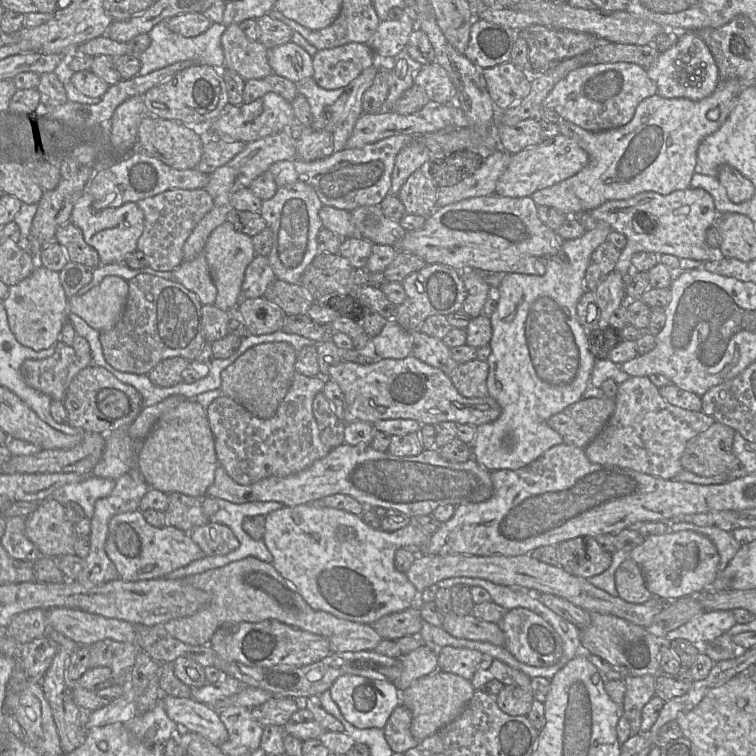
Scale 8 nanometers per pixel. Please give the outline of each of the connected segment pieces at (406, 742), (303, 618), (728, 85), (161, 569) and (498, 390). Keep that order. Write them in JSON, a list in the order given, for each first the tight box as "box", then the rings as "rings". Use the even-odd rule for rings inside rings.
[{"box":[384,703,419,753],"rings":[[[400,703],[391,713],[384,730],[386,741],[395,753],[405,753],[419,744],[411,733],[412,713]]]},{"box":[163,557,382,653],"rings":[[[247,557],[220,568],[191,575],[184,580],[193,587],[209,593],[211,602],[192,616],[170,620],[163,626],[172,637],[191,646],[208,644],[216,630],[224,624],[257,623],[264,620],[277,620],[324,636],[329,641],[331,653],[375,650],[382,640],[372,625],[341,619],[328,612],[313,609],[272,563],[263,562],[255,557]]]},{"box":[531,79,743,217],"rings":[[[731,79],[731,80],[719,81],[714,92],[711,95],[709,95],[708,97],[703,98],[699,101],[693,101],[693,100],[689,100],[689,99],[685,99],[685,98],[663,98],[663,97],[659,96],[658,94],[656,94],[656,95],[653,95],[651,97],[644,99],[642,102],[640,102],[638,104],[636,111],[634,113],[634,116],[628,124],[626,124],[622,127],[619,127],[617,129],[601,131],[601,132],[587,131],[587,130],[569,122],[569,121],[566,121],[560,117],[560,121],[558,121],[560,134],[574,140],[583,150],[585,150],[589,156],[589,162],[583,169],[581,169],[574,176],[572,176],[566,180],[563,180],[563,181],[561,181],[561,182],[559,182],[549,188],[545,188],[545,189],[536,191],[531,196],[533,201],[535,202],[535,204],[537,206],[551,207],[551,208],[554,208],[554,209],[560,211],[561,213],[563,213],[567,217],[571,217],[571,216],[576,216],[579,213],[590,212],[593,209],[601,206],[602,204],[604,204],[607,201],[626,200],[626,199],[629,199],[629,198],[631,198],[637,194],[643,193],[643,192],[655,192],[655,193],[658,193],[660,195],[665,196],[665,195],[668,195],[674,191],[687,189],[690,185],[691,178],[692,178],[693,174],[695,173],[695,166],[696,166],[696,162],[697,162],[697,149],[699,147],[699,144],[701,143],[701,141],[704,138],[706,138],[707,136],[716,132],[723,125],[723,123],[725,122],[725,120],[727,119],[731,110],[734,107],[734,101],[737,99],[737,97],[739,96],[739,94],[742,91],[742,89],[743,89],[743,86],[741,85],[741,83],[738,80]],[[714,109],[719,110],[718,119],[714,120],[714,121],[708,120],[707,116],[706,116],[708,111],[714,110]]]},{"box":[105,511,205,581],"rings":[[[142,511],[117,514],[108,524],[105,551],[123,581],[151,580],[166,577],[205,556],[190,535],[176,527],[154,527],[144,518]]]},{"box":[471,222,612,471],"rings":[[[593,222],[587,228],[587,231],[580,238],[573,240],[565,240],[562,243],[561,252],[553,257],[546,259],[545,267],[546,272],[543,275],[527,275],[520,273],[507,273],[502,275],[501,282],[499,284],[499,301],[496,310],[490,316],[492,337],[489,342],[491,348],[491,354],[487,359],[488,363],[488,377],[487,377],[487,389],[488,396],[495,400],[501,407],[501,414],[498,419],[493,422],[485,423],[476,427],[476,436],[471,444],[472,458],[485,469],[491,471],[495,470],[518,470],[538,459],[548,449],[553,446],[563,443],[561,435],[552,429],[548,424],[548,419],[563,411],[566,407],[574,404],[582,399],[582,395],[587,389],[592,369],[595,364],[595,357],[589,350],[588,345],[588,331],[586,331],[580,324],[577,317],[577,303],[581,296],[585,293],[585,274],[588,267],[590,257],[594,250],[605,242],[608,235],[612,231],[611,227],[604,222]]]}]

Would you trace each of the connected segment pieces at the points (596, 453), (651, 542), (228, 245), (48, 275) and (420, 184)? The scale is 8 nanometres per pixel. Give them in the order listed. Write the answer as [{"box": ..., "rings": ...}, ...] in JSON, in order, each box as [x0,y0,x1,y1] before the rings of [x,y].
[{"box":[585,376,715,479],"rings":[[[630,376],[619,384],[615,411],[600,434],[585,448],[590,462],[618,466],[644,474],[674,479],[683,469],[681,457],[687,442],[708,429],[715,419],[667,402],[648,376]]]},{"box":[628,531,719,601],"rings":[[[693,531],[667,532],[647,537],[628,555],[641,569],[652,597],[673,601],[711,587],[718,576],[719,554],[704,535]]]},{"box":[203,221,256,312],"rings":[[[225,221],[211,232],[203,252],[217,289],[214,305],[225,312],[235,312],[240,302],[240,289],[245,270],[256,255],[252,238],[237,232],[230,222]]]},{"box":[3,265,68,351],"rings":[[[38,265],[30,276],[14,286],[9,286],[3,299],[8,325],[16,340],[35,351],[49,348],[59,341],[68,318],[68,299],[60,283],[59,272]]]},{"box":[398,167,438,217],"rings":[[[427,167],[413,172],[401,187],[398,198],[407,214],[429,217],[437,206],[438,187]]]}]

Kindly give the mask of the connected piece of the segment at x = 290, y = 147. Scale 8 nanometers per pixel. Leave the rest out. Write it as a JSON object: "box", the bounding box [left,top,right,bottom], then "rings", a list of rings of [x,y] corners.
{"box":[204,131,297,208],"rings":[[[288,131],[256,140],[245,145],[244,149],[234,158],[209,174],[204,190],[211,196],[215,206],[229,208],[231,196],[236,191],[249,188],[252,181],[267,172],[272,164],[295,158],[297,158],[296,140]]]}

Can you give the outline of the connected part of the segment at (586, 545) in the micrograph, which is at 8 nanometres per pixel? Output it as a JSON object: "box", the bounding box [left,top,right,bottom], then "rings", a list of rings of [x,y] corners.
{"box":[556,536,611,579],"rings":[[[580,536],[556,546],[559,566],[567,573],[589,579],[607,570],[611,553],[603,550],[594,537]]]}

